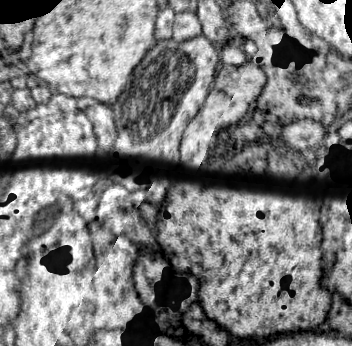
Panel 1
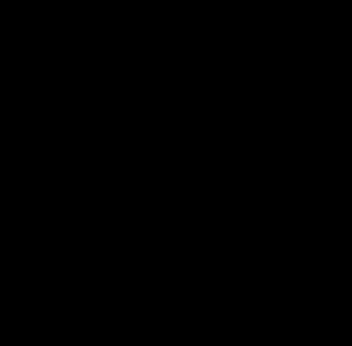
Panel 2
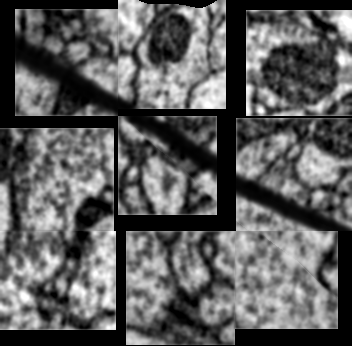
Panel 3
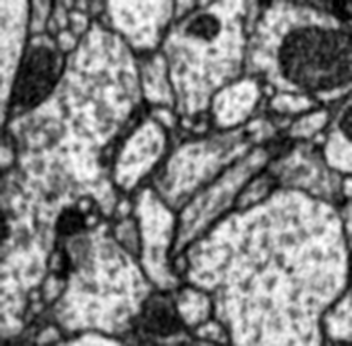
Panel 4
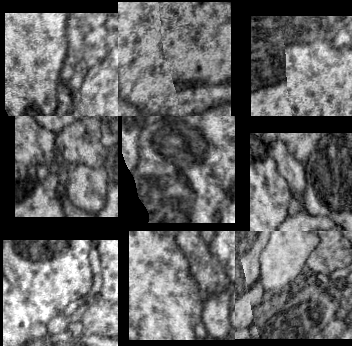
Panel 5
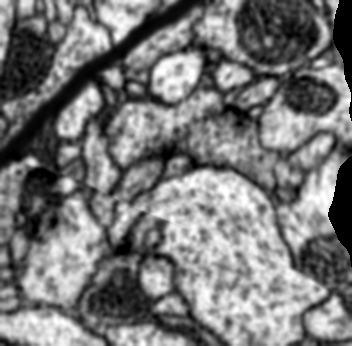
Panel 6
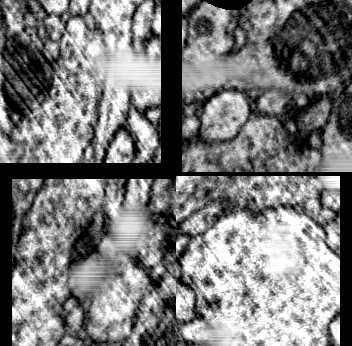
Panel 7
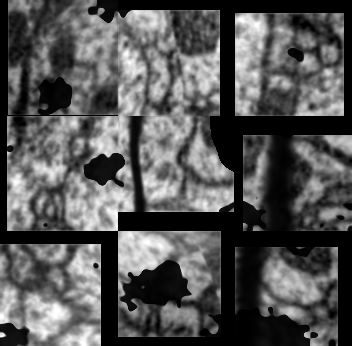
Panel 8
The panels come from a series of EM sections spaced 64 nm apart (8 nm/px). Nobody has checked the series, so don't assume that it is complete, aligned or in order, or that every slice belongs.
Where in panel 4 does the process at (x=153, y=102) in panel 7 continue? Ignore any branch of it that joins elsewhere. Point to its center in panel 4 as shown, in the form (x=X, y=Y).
(x=154, y=71)

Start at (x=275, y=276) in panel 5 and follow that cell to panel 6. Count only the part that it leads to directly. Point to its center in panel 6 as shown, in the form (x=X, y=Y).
(x=171, y=82)

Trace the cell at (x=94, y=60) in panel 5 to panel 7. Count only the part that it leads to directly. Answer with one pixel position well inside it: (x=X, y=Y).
(x=51, y=49)

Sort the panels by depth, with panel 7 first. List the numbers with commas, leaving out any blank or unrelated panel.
7, 6, 4, 3, 8, 1, 5

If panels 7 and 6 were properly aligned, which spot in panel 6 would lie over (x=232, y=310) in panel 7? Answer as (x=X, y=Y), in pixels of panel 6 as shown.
(x=211, y=282)

